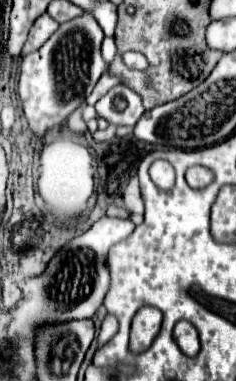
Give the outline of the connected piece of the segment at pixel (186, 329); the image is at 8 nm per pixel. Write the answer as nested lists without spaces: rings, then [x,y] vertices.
[[[177,322],[177,344],[187,356],[197,356],[199,352],[199,336],[197,330],[189,322]]]

